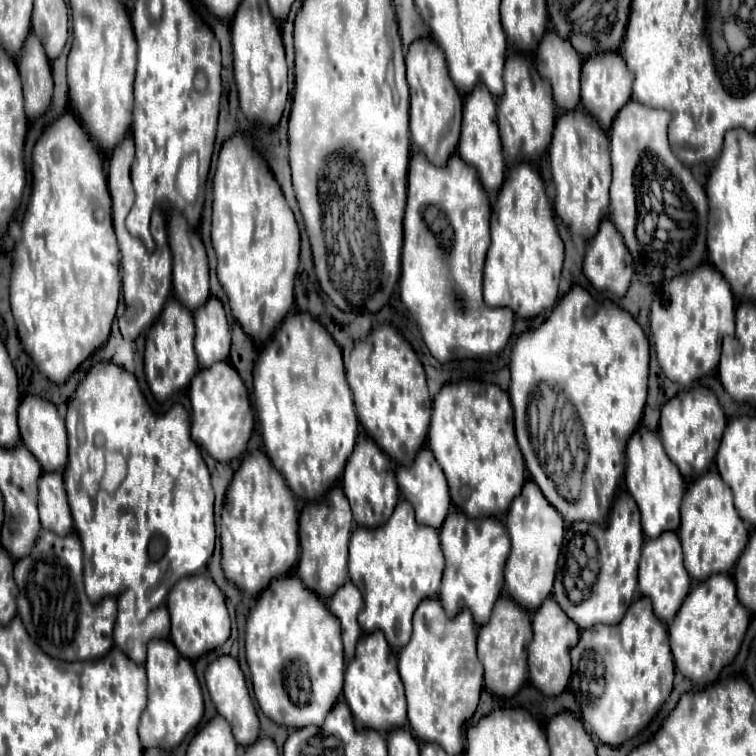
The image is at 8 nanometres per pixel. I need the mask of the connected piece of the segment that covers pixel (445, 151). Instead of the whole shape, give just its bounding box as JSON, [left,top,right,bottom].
[406,39,462,167]

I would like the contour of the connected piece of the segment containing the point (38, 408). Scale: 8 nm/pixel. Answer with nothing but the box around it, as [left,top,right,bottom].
[18,395,68,473]

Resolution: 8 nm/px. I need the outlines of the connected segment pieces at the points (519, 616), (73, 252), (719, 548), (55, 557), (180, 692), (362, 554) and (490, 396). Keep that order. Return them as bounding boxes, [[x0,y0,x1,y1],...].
[[478,597,532,699],[10,111,120,385],[678,469,748,581],[14,531,116,661],[140,641,204,749],[348,499,444,647],[428,381,526,517]]

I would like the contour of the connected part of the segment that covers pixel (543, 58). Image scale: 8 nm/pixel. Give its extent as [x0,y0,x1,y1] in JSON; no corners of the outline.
[536,31,580,113]

